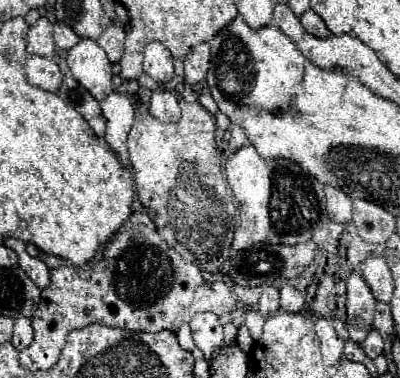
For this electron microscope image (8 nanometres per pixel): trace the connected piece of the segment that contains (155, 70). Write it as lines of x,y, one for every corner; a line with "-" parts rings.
152,41
146,45
146,49
144,49
144,71
158,81
170,79
172,55
160,41

